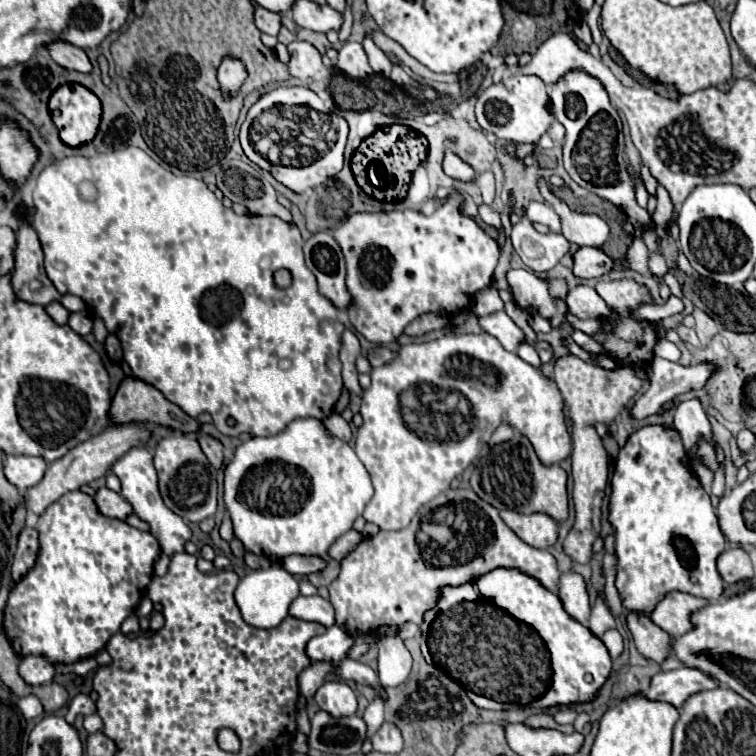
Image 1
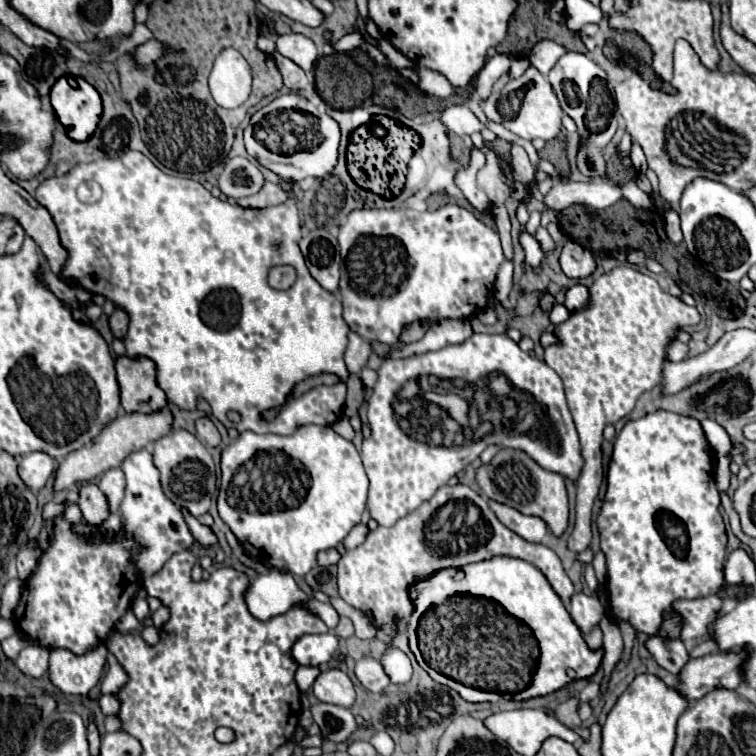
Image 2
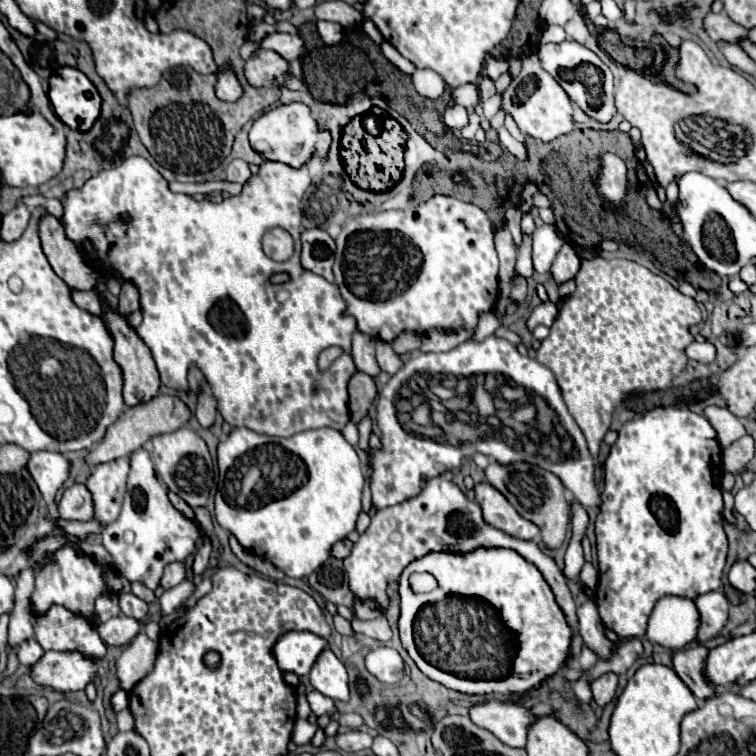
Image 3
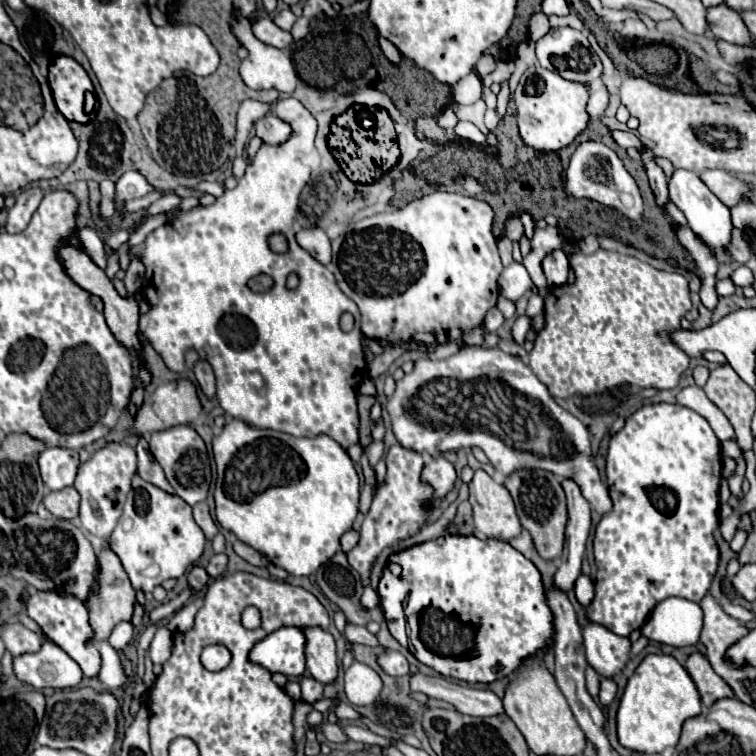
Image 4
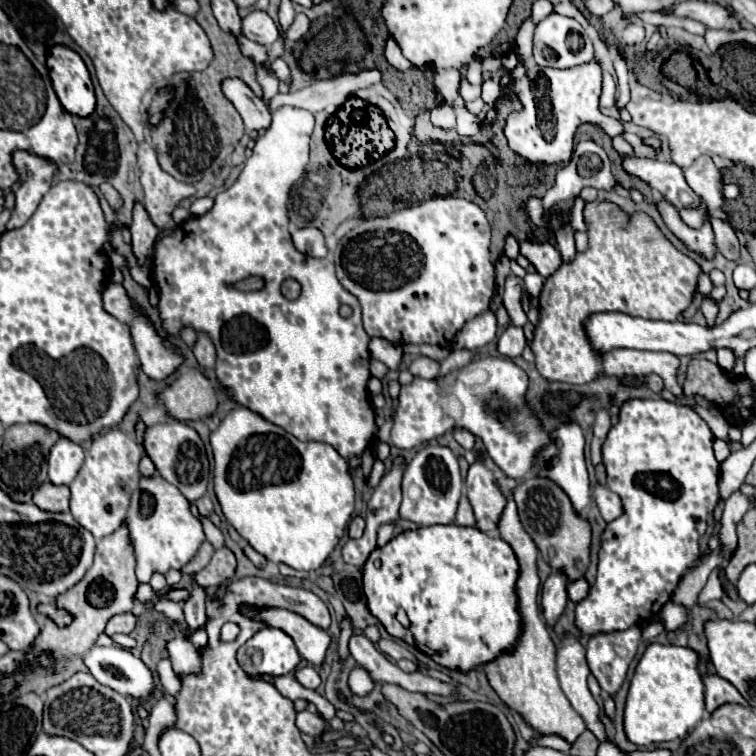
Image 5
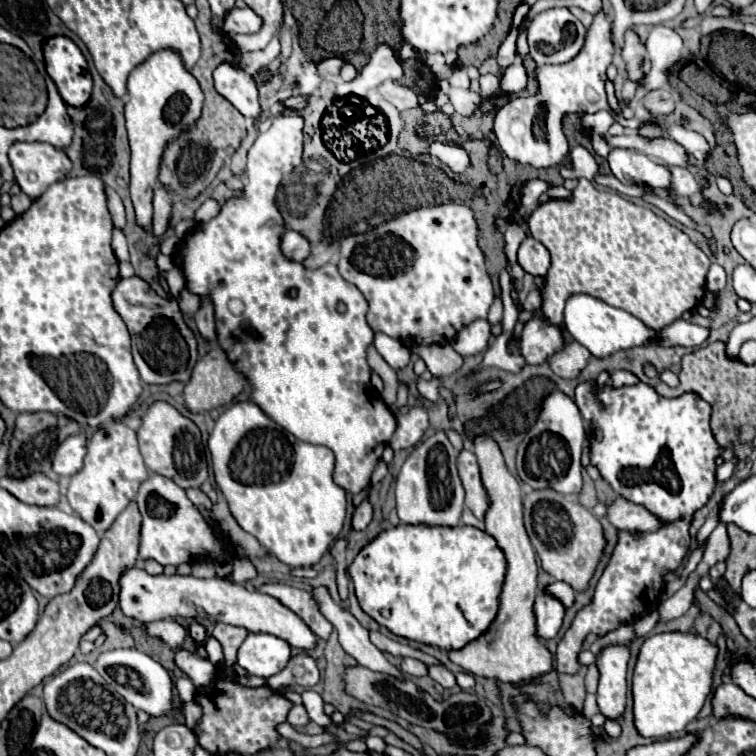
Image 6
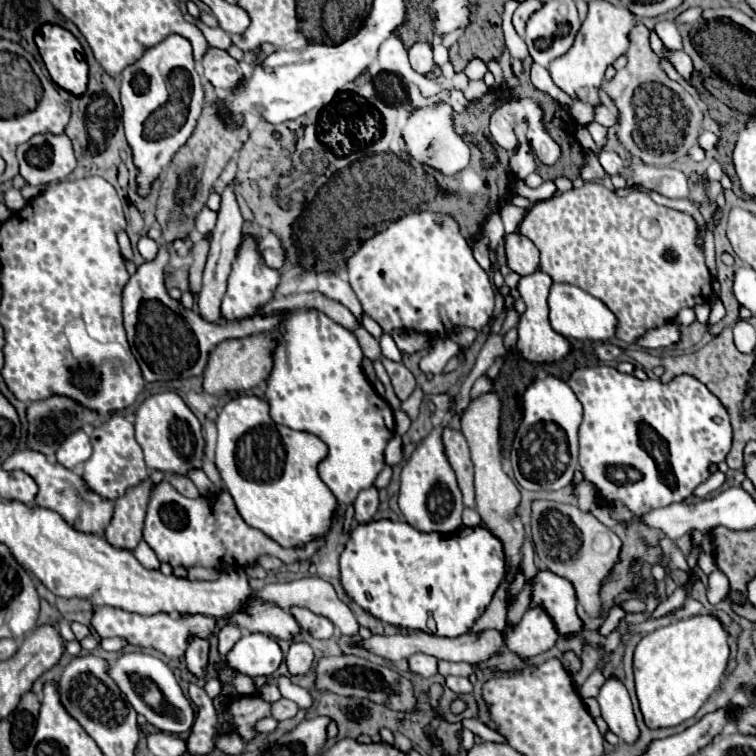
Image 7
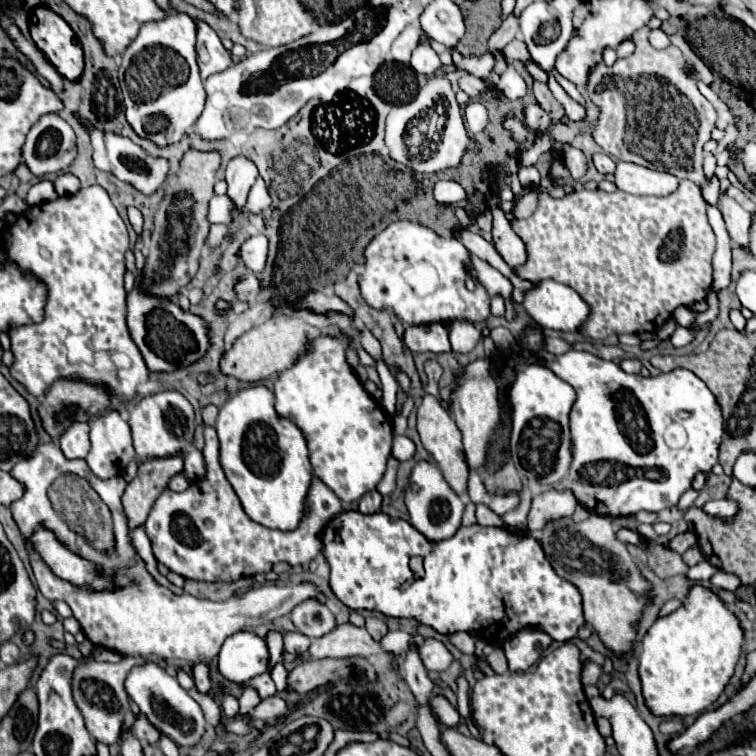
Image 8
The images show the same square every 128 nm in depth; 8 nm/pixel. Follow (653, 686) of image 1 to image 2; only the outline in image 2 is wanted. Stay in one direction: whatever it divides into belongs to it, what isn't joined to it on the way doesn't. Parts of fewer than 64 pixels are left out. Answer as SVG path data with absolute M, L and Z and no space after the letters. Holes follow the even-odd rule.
M732 652L732 656L708 654L696 660L690 660L678 674L678 684L674 686L688 702L702 698L704 694L716 688L734 690L740 680L736 664L744 660L744 652Z

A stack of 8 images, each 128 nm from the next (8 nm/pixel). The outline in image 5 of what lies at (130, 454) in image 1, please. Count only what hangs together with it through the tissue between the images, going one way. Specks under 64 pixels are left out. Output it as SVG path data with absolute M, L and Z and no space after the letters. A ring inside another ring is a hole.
M160 474L140 478L124 520L130 530L130 544L136 558L136 578L140 584L150 582L154 572L166 574L168 568L182 570L182 566L196 556L198 548L206 540L202 522L190 512L188 500L184 500L180 490L172 488L172 484L168 484Z

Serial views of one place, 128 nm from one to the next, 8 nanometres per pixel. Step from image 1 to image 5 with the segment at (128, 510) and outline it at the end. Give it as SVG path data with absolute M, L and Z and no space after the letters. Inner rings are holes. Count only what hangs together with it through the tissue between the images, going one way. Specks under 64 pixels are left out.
M44 484L44 488L36 490L34 504L46 512L70 512L70 490L68 486Z

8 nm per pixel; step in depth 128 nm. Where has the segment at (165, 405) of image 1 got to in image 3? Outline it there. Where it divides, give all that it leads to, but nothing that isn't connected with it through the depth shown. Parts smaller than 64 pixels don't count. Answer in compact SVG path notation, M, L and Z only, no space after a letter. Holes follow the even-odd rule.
M106 310L106 318L110 322L110 330L114 336L114 360L124 376L124 402L128 406L136 406L146 400L152 400L154 396L160 394L160 376L148 346L136 336L136 332L128 326L128 322L120 314L112 314Z

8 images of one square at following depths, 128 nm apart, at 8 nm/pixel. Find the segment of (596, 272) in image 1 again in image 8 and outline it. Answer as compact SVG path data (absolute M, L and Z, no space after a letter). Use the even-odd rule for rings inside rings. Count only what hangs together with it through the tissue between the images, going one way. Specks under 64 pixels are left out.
M496 206L492 210L492 216L494 216L494 222L492 222L494 246L496 246L498 254L506 260L506 264L514 270L528 260L526 246L524 246L522 238L512 230L512 226L510 226L510 222L500 206Z

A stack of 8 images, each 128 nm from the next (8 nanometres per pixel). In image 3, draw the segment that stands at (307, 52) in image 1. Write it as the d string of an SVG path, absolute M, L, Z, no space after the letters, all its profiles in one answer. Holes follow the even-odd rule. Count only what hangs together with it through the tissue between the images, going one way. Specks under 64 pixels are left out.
M272 34L262 40L262 48L278 52L288 62L302 60L302 56L306 52L304 42L298 34Z

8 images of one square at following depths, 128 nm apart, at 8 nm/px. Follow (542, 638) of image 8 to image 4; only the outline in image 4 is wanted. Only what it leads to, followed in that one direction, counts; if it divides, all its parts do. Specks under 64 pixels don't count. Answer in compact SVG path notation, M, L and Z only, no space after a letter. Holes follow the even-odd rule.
M564 480L562 486L568 498L568 526L564 554L560 568L554 574L554 584L568 592L574 588L574 582L580 576L580 564L590 532L590 504L584 500L584 496L580 496L580 488L576 488L572 480Z

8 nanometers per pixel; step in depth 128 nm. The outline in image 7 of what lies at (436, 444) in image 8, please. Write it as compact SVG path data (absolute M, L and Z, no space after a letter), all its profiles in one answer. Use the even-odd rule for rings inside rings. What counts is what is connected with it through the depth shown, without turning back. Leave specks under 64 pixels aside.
M452 428L444 430L444 448L448 452L448 460L456 472L458 486L464 496L464 504L468 508L474 508L474 466L470 460L470 450L468 444L462 436L462 432L456 432Z

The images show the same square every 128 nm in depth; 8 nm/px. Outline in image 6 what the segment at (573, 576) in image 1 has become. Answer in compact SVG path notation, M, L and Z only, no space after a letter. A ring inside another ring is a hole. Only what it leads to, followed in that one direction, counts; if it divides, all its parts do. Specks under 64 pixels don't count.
M656 610L650 612L650 616L642 616L640 620L636 620L632 626L634 628L634 640L640 636L646 636L656 624L658 624L658 612ZM610 644L596 656L600 672L598 706L606 718L620 718L626 706L626 666L630 648L626 644Z

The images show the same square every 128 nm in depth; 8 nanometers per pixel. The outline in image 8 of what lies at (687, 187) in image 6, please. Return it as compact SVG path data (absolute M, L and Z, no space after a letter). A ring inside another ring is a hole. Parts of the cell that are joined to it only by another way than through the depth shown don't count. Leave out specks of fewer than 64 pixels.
M618 162L614 176L616 176L616 186L628 194L668 196L676 192L680 184L680 180L670 172L650 170L632 162Z

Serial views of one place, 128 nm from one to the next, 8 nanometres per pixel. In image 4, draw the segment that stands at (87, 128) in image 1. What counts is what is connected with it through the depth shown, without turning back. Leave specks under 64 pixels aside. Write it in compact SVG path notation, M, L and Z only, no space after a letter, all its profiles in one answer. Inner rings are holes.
M58 56L48 74L54 102L68 122L88 124L92 116L84 114L84 94L92 92L92 80L86 70L68 56Z

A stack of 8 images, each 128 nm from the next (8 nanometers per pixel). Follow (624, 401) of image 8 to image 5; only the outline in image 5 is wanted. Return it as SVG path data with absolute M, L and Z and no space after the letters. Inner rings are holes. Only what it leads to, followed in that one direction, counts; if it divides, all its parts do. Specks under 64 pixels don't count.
M662 398L630 400L622 406L618 424L610 428L602 446L602 462L608 472L608 488L622 500L622 516L608 522L600 536L598 576L588 596L576 604L576 626L582 634L618 632L650 622L672 598L682 576L702 564L700 538L708 516L720 498L720 464L714 456L710 426L690 408Z

